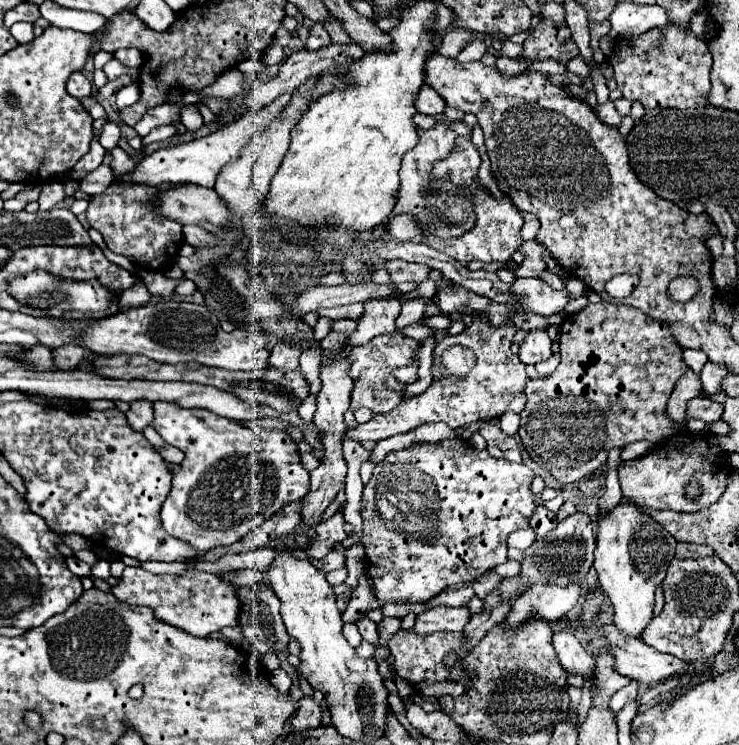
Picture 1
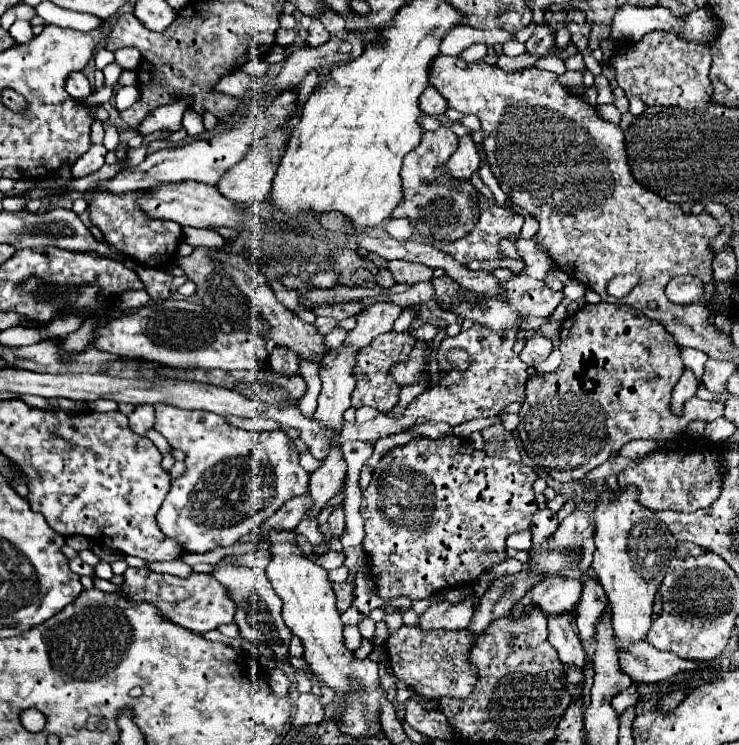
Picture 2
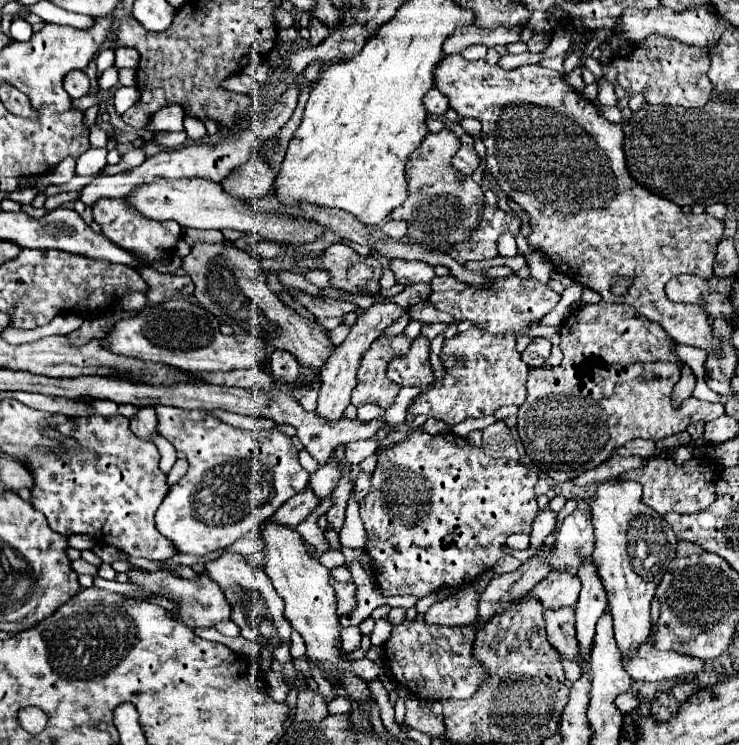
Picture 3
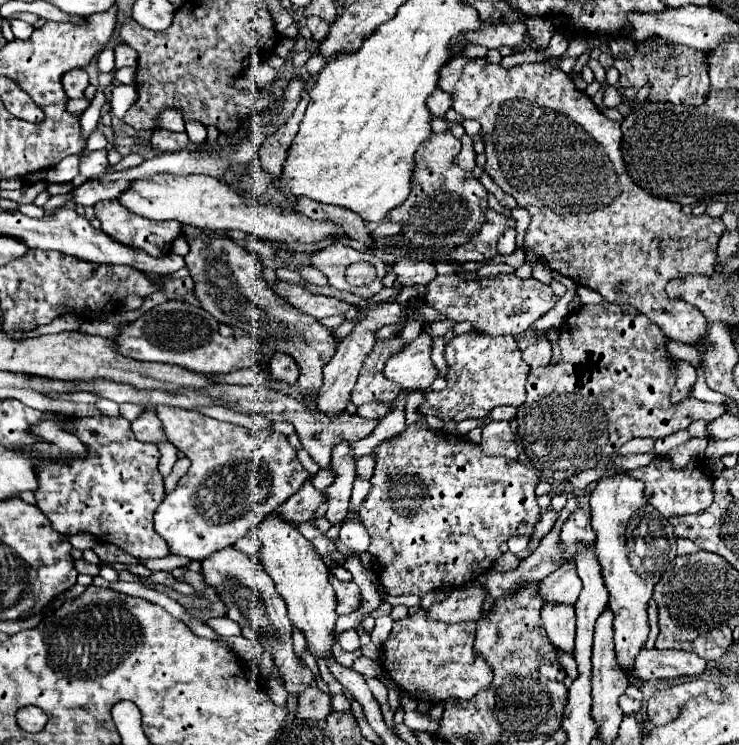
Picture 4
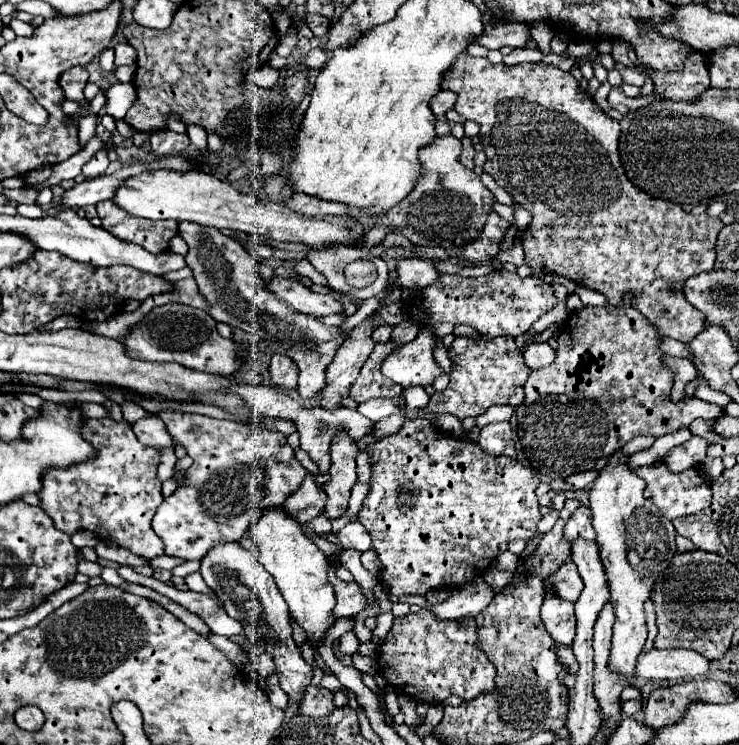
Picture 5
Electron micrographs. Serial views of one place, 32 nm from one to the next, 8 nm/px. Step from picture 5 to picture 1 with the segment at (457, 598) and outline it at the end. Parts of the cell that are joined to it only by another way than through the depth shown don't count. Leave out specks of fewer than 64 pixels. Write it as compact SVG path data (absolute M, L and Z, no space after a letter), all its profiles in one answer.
M436 606L416 616L414 632L418 636L428 636L430 632L450 630L450 632L462 632L464 624L470 620L468 608L448 608L448 606Z

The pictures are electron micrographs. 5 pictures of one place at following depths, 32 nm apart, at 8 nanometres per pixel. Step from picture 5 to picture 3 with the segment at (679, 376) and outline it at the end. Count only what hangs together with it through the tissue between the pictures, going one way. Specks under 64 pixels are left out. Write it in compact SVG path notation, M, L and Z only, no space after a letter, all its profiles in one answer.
M682 366L682 376L680 380L676 382L674 390L672 390L672 404L674 408L680 408L680 404L692 396L694 392L694 386L696 386L696 376L694 372L688 368L688 366Z

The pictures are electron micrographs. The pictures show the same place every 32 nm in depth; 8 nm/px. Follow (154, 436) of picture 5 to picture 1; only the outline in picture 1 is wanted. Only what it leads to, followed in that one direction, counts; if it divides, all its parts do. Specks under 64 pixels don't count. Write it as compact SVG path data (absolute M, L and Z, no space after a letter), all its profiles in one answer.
M134 400L130 404L130 410L126 412L126 418L128 418L128 424L134 428L134 430L142 430L144 426L148 426L152 422L152 404L148 404L146 400Z

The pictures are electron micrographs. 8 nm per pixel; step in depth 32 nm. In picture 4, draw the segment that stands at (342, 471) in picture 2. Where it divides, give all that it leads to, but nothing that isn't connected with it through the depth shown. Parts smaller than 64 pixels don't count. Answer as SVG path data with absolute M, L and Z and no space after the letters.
M328 466L328 468L324 468L324 470L320 470L318 474L312 476L312 484L316 486L318 492L326 494L326 490L328 490L328 486L332 486L334 478L336 478L336 474L332 472L332 466Z

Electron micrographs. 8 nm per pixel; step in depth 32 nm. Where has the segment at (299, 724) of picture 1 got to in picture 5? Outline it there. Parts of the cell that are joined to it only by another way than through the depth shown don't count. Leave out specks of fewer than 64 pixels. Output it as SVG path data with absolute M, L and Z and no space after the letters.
M310 684L304 690L304 696L302 696L302 702L300 702L300 708L298 708L300 716L324 718L332 710L334 710L334 704L332 704L332 692L330 690L316 686L316 684Z

